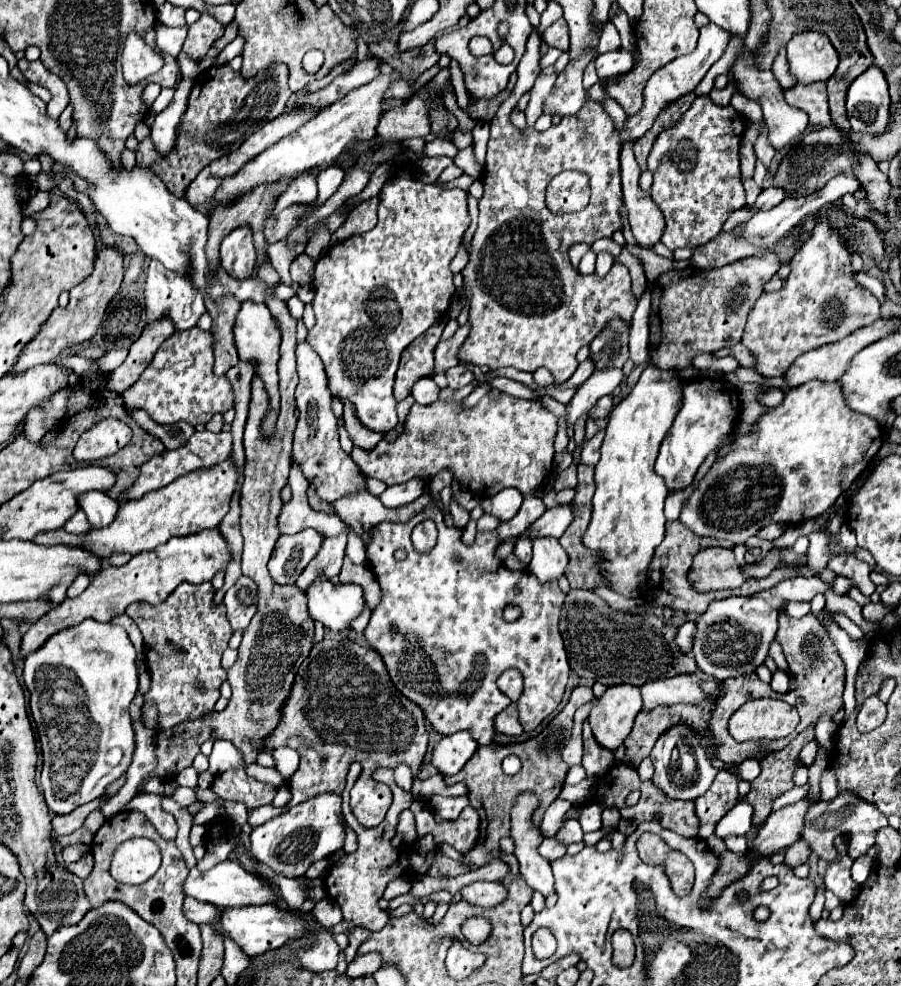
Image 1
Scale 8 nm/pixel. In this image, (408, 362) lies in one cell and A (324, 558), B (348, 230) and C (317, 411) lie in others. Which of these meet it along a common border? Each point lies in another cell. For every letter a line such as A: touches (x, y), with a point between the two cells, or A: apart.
A: apart
B: apart
C: apart

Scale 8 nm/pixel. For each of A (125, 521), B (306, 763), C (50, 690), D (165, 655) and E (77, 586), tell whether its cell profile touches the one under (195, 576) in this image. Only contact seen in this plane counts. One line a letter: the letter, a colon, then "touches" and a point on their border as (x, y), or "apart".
A: touches (172, 537)
B: apart
C: touches (62, 629)
D: touches (167, 596)
E: touches (81, 592)

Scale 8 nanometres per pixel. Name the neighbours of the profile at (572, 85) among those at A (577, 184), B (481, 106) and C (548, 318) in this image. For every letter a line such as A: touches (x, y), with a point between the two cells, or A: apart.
A: apart
B: apart
C: touches (550, 93)

